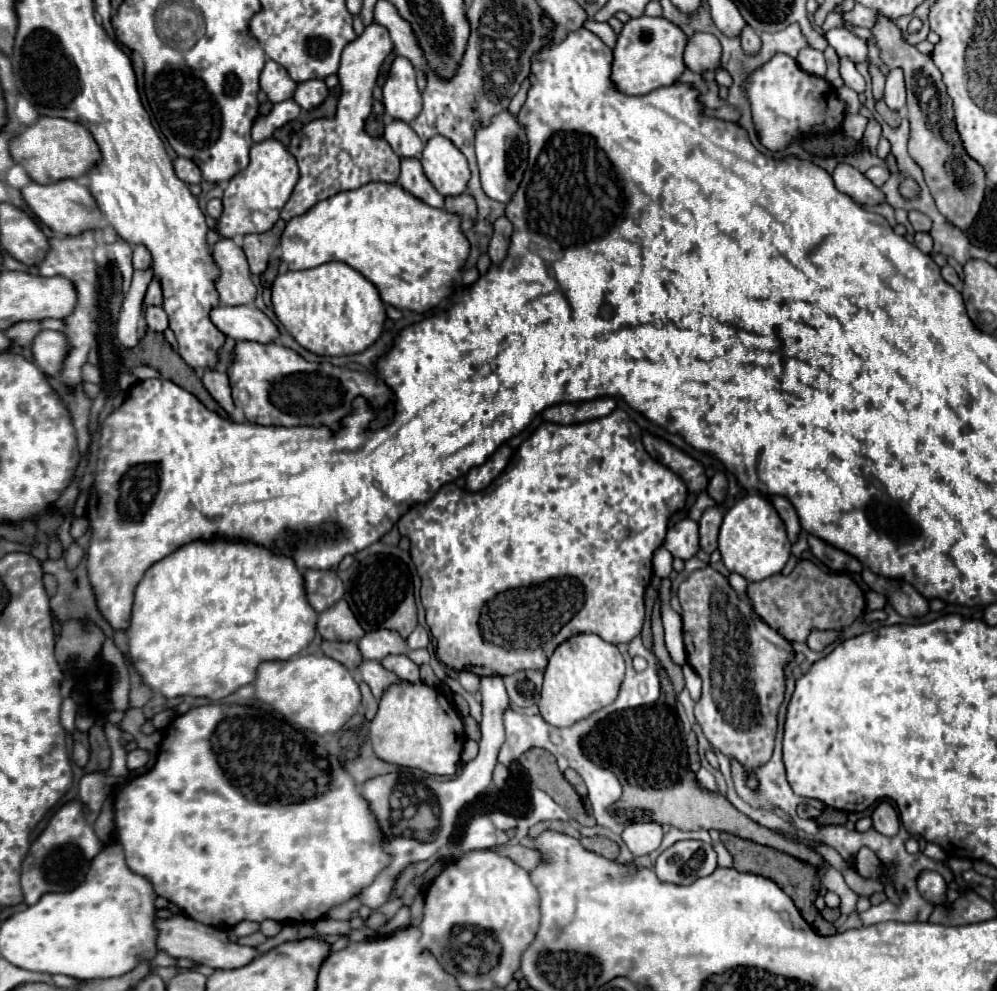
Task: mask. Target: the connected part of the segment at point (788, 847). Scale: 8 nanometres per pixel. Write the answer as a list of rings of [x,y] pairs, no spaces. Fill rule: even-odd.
[[[685,776],[683,780],[675,780],[675,784],[663,784],[663,788],[639,788],[639,784],[631,784],[631,780],[623,780],[623,796],[617,804],[613,804],[611,812],[621,816],[621,822],[639,822],[639,810],[641,810],[641,820],[647,822],[659,822],[659,824],[669,824],[675,826],[679,830],[719,830],[719,832],[731,832],[739,838],[763,844],[763,846],[771,846],[775,850],[781,850],[789,856],[795,856],[815,868],[823,866],[823,856],[817,854],[815,850],[811,850],[809,846],[789,840],[779,832],[773,832],[757,822],[753,822],[751,818],[747,818],[745,814],[741,814],[723,794],[715,794],[709,790],[701,790],[701,786],[691,780],[691,776]]]

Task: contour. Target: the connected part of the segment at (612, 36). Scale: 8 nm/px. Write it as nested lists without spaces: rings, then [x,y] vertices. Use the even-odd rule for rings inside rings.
[[[587,20],[585,24],[583,24],[587,30],[591,30],[593,34],[597,34],[609,48],[615,48],[615,40],[617,40],[617,34],[613,32],[613,28],[607,24],[607,22],[603,22],[603,24],[599,24],[599,22],[595,22],[595,20]]]

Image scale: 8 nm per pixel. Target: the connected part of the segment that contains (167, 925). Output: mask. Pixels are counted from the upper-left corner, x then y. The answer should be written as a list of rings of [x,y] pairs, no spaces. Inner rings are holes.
[[[185,914],[167,918],[167,920],[157,920],[157,930],[159,930],[157,948],[161,952],[167,952],[169,956],[175,956],[175,958],[189,958],[211,968],[241,968],[241,966],[247,966],[255,956],[259,956],[257,948],[231,942],[225,930],[215,926],[205,926]]]

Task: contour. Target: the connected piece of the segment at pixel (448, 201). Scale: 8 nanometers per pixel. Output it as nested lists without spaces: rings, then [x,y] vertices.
[[[463,192],[459,196],[447,196],[445,198],[445,210],[463,216],[463,230],[473,228],[475,216],[477,216],[477,204],[469,192]]]

